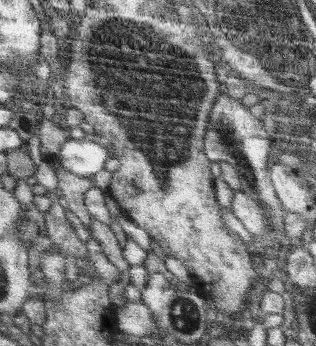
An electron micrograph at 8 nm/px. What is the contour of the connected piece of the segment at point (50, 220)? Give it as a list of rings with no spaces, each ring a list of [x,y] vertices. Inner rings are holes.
[[[52,203],[51,208],[44,213],[46,235],[53,241],[55,249],[65,250],[75,258],[88,259],[88,249],[82,249],[82,239],[76,239],[76,231],[66,219],[65,208],[64,204]]]

